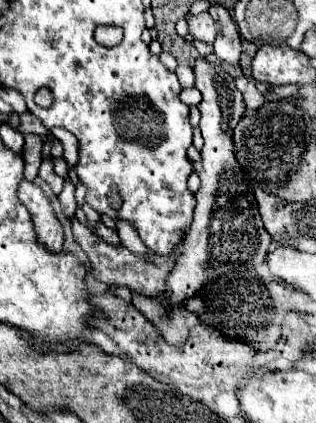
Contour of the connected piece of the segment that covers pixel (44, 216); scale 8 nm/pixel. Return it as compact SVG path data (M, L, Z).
M23 180L19 186L19 200L31 212L39 242L53 252L61 252L61 246L65 240L63 226L57 220L53 206L51 206L51 200L45 196L45 192L37 184Z

